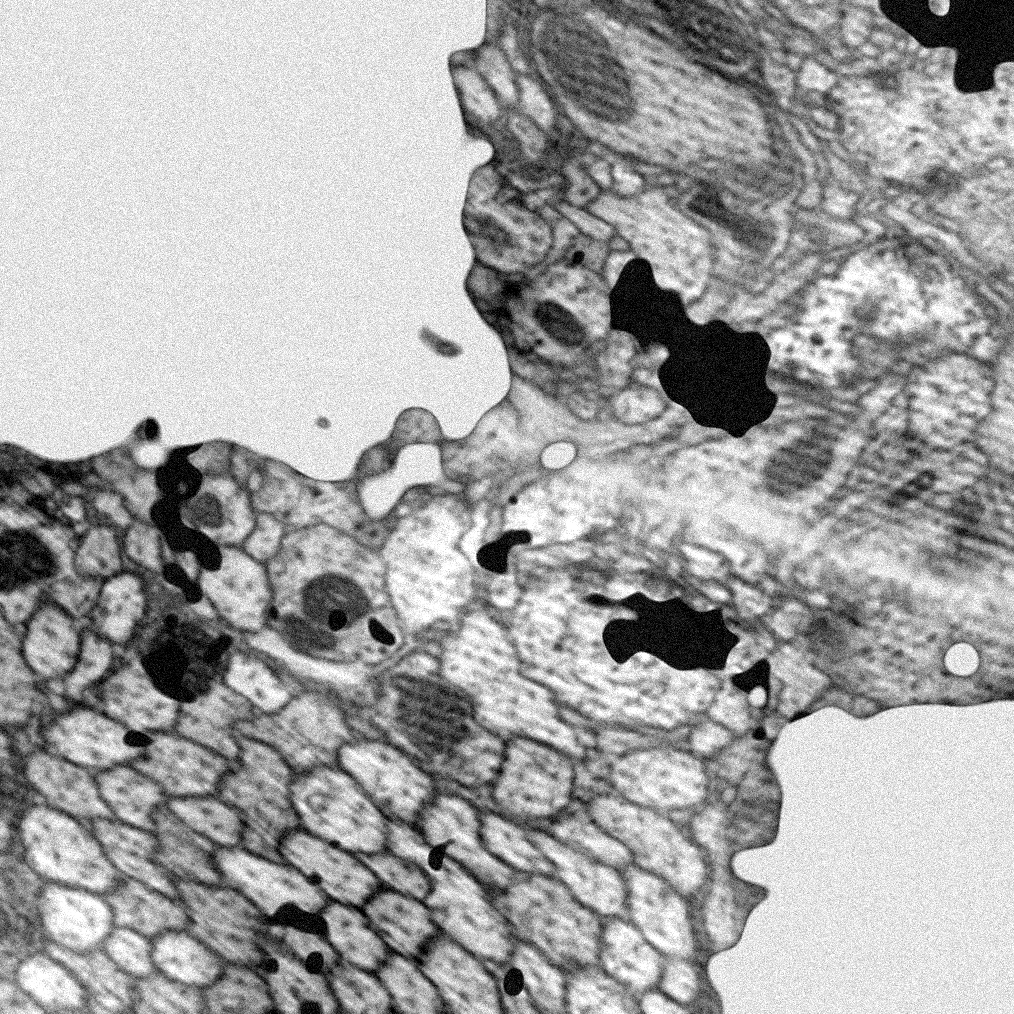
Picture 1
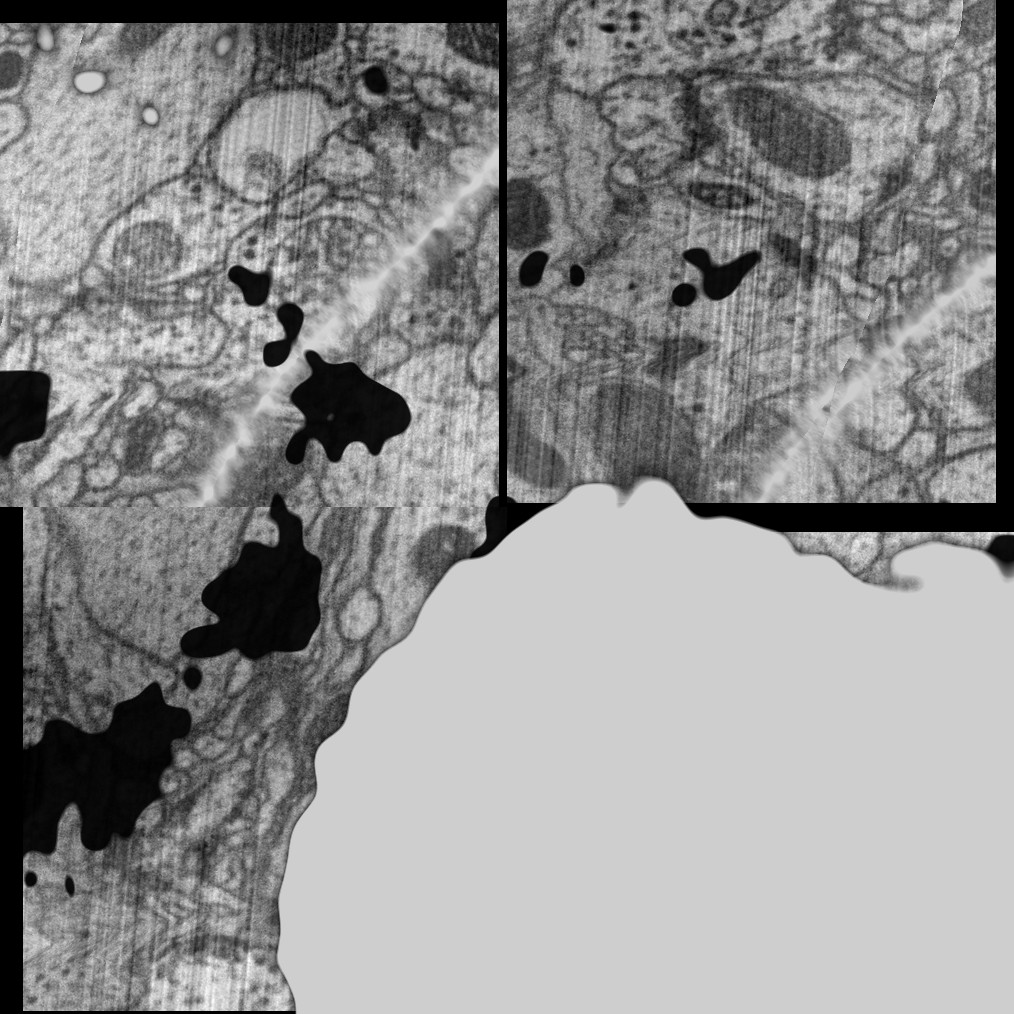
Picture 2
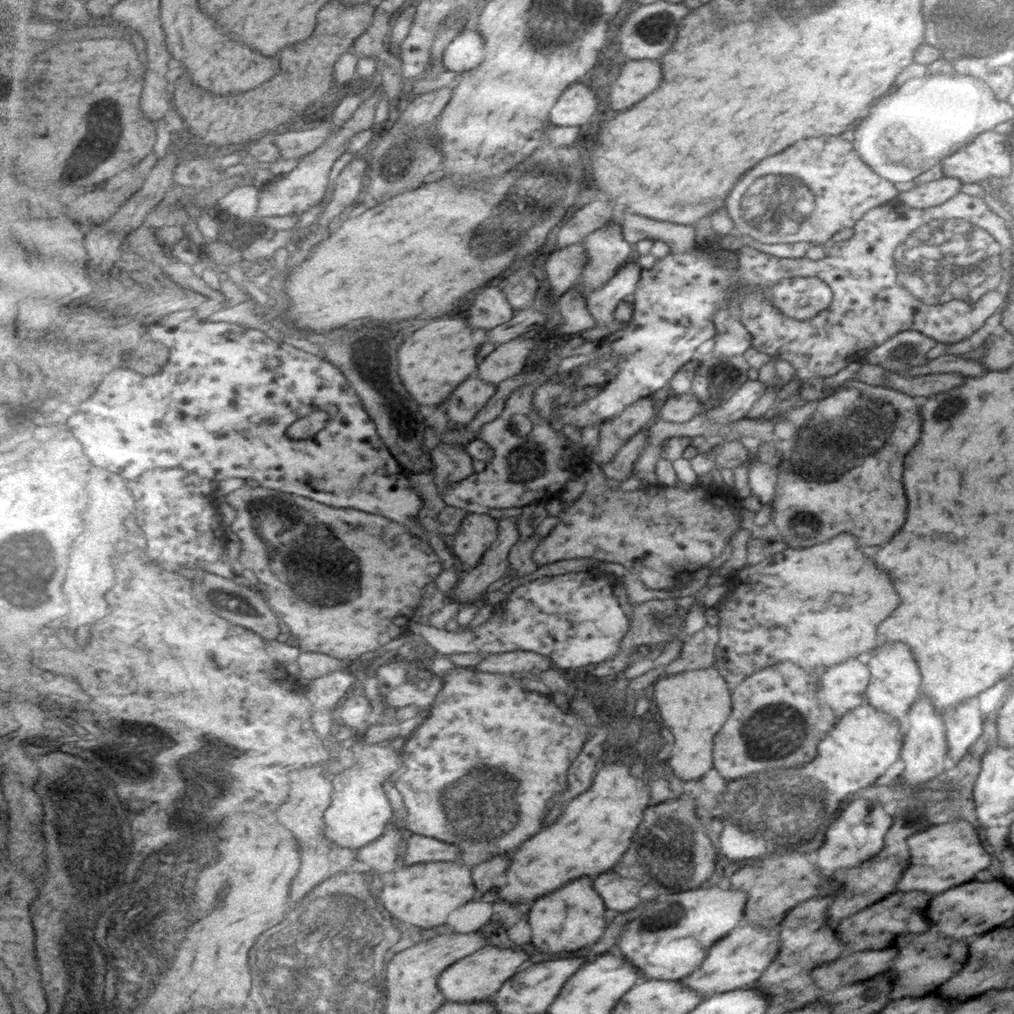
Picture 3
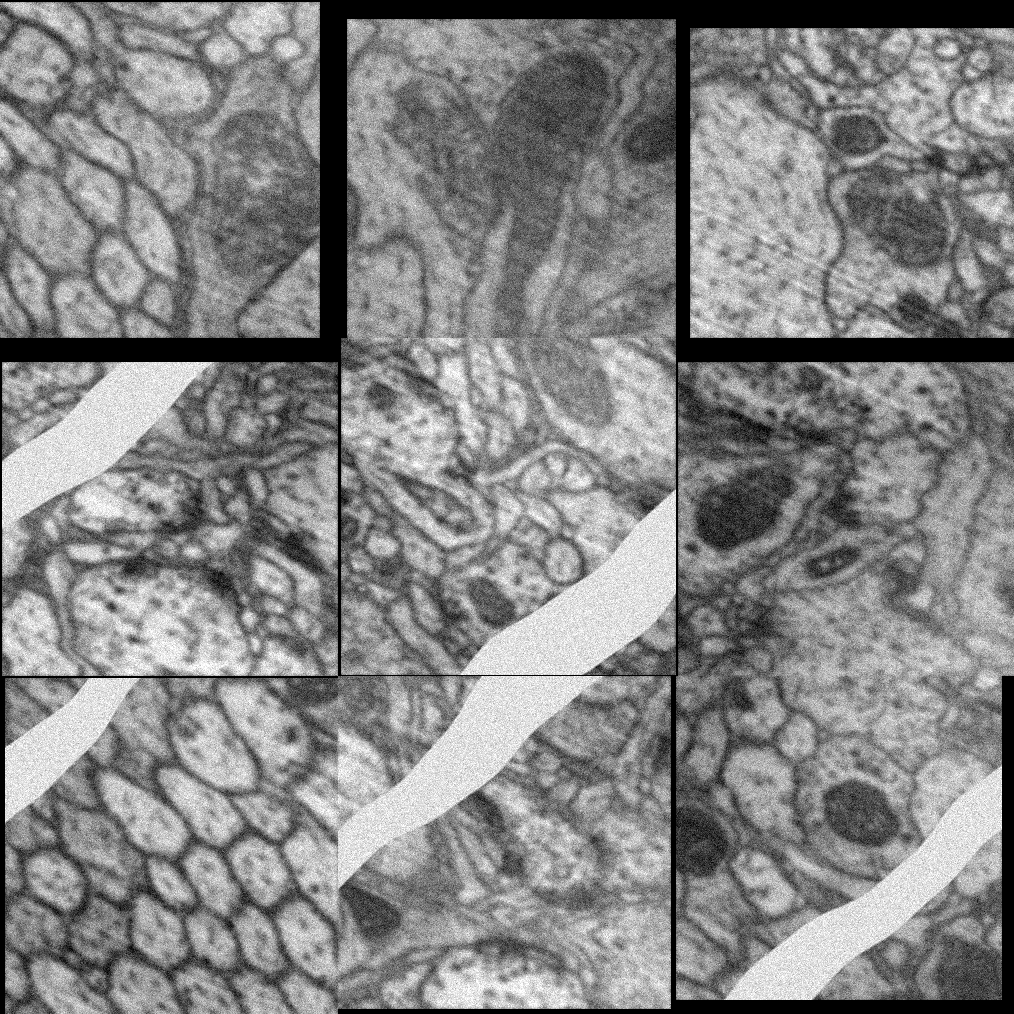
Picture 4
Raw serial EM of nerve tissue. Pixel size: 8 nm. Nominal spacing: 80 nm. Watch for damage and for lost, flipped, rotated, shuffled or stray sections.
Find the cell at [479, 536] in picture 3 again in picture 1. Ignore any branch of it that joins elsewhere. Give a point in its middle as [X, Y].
[642, 405]

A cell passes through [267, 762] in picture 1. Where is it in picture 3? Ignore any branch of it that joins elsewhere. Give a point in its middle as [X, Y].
[807, 936]

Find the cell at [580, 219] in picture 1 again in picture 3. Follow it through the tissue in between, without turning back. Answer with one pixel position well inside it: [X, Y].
[507, 360]

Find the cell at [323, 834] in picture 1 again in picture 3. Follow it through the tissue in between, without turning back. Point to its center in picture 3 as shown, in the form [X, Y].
[736, 962]

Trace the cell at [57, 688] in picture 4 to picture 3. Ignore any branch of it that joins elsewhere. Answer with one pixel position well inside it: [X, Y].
[852, 968]

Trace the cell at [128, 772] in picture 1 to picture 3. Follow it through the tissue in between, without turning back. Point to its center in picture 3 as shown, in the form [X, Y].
[924, 960]

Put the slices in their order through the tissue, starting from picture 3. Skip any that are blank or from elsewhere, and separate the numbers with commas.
3, 2, 4, 1

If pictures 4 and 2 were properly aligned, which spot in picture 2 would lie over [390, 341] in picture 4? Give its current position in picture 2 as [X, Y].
[99, 263]

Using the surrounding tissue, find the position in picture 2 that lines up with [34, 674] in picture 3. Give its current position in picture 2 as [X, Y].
[559, 313]

